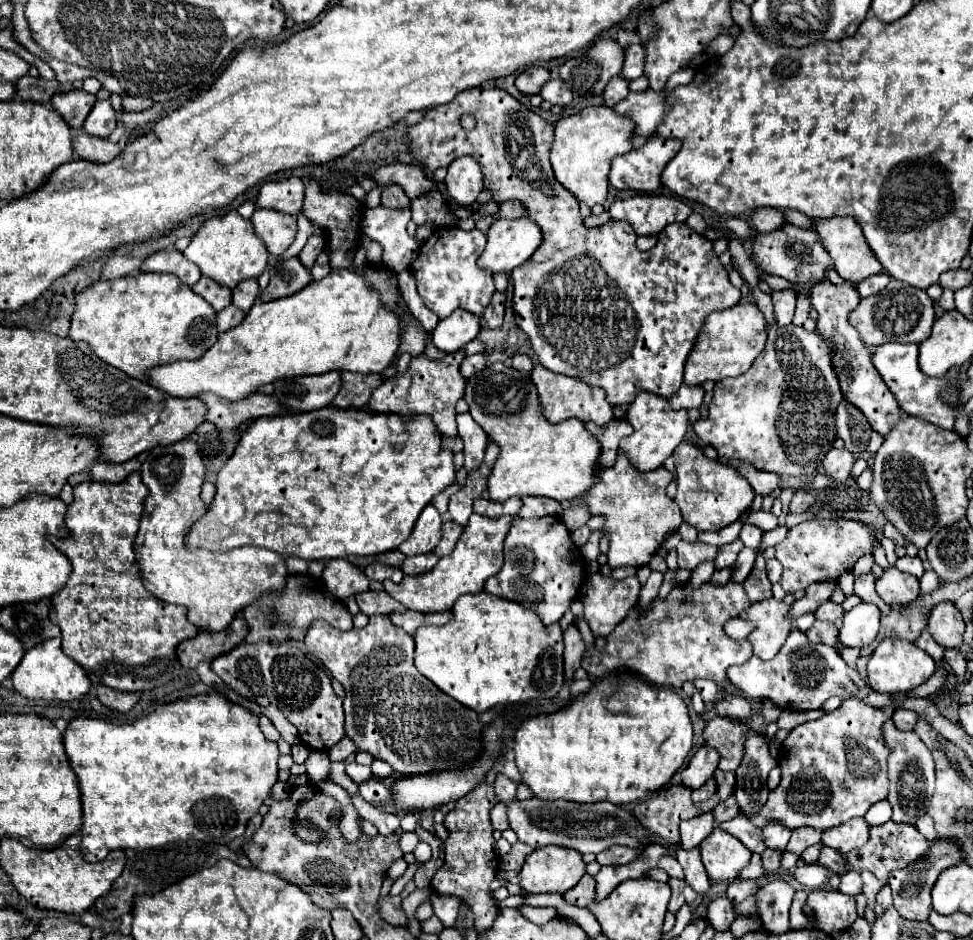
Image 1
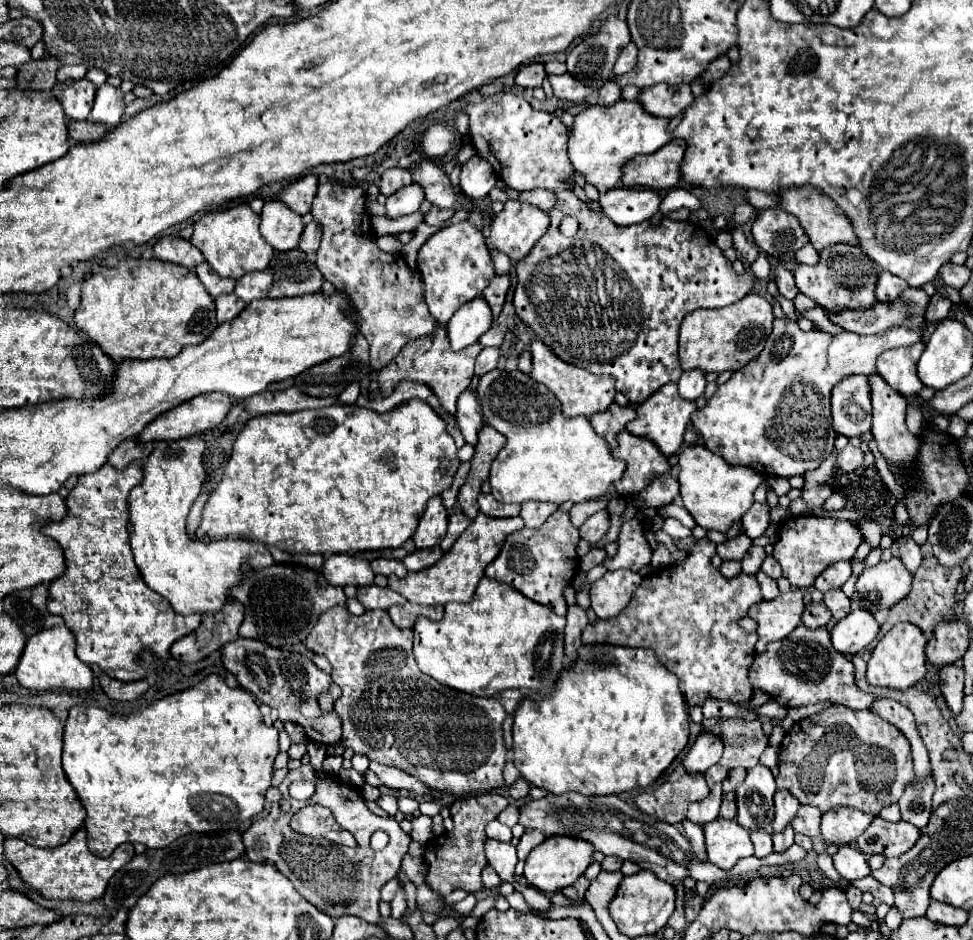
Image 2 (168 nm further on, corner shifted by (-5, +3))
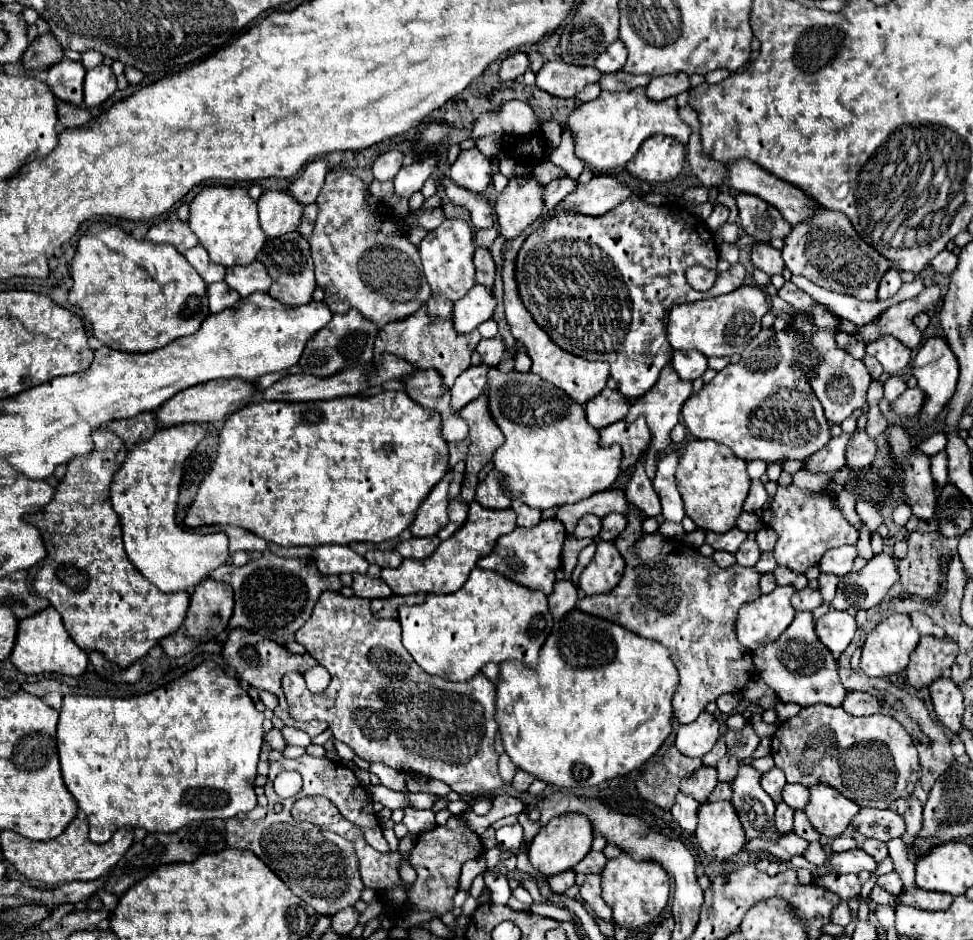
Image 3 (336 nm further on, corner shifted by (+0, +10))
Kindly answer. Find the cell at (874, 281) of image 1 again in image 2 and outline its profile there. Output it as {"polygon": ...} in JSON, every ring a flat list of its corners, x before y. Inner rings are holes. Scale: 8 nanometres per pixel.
{"polygon":[[881,270,881,272,879,272,879,280,877,280,877,288,875,288,875,296,877,296,879,302,881,302,881,300,893,300,893,298,897,298,905,288,907,288,905,280,893,276,891,272]]}

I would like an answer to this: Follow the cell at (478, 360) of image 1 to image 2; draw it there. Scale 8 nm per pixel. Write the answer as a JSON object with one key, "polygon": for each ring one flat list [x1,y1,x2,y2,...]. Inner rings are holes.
{"polygon":[[483,348,475,362,475,374,483,376,485,372,491,372,493,368,497,368,497,360,499,360,499,348]]}

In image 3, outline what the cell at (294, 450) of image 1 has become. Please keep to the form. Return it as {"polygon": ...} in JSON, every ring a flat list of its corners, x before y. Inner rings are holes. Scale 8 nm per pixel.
{"polygon":[[382,391,380,395,370,397,340,397,330,401,308,401,308,403,284,403,284,401,260,401,250,403,244,409,232,413,220,435,218,435,218,453,212,463,212,469,200,483,196,497,192,499,188,513,186,513,186,525,190,529,200,525,238,525,242,529,248,529,250,533,276,543,276,545,326,545,326,543,352,543,352,541,386,541,400,535,406,527,412,525,416,511,420,503,428,497,432,487,444,477,448,471,448,443,440,441,440,417,436,413,428,413,428,409,420,409,416,401,408,397,406,391]]}

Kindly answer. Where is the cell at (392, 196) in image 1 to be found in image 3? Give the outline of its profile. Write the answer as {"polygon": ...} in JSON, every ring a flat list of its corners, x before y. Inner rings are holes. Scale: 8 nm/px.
{"polygon":[[386,151,386,153,378,155,376,161,372,163,372,173,374,173,374,179,388,181,388,179,396,177,400,167,402,167,402,153,400,151]]}

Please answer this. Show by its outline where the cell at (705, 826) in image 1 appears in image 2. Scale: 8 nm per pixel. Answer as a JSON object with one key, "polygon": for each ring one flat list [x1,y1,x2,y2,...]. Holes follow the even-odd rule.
{"polygon":[[713,786,711,788,711,794,701,800,701,804,691,804,689,810,687,810,687,820,693,822,693,824,699,824,699,826,705,826,709,822,713,822,717,816,719,816,719,806,721,806,721,786]]}

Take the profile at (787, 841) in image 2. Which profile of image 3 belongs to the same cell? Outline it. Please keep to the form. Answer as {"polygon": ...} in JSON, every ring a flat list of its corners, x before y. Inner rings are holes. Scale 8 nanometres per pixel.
{"polygon":[[780,801,776,805,776,829,782,833,790,833,792,825,794,825,792,815,794,815,794,809,788,807,784,801]]}

